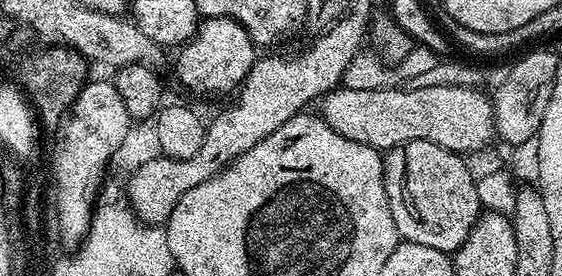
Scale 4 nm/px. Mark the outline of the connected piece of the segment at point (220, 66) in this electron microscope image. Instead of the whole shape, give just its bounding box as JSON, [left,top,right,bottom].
[175,17,257,93]

